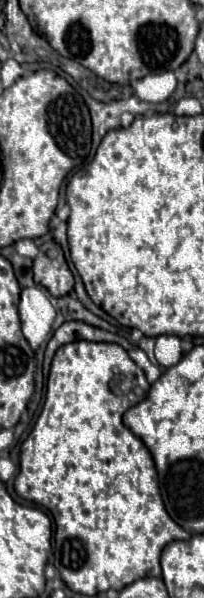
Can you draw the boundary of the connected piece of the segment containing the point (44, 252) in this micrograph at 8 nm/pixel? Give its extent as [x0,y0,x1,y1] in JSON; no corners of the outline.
[33,240,73,296]

